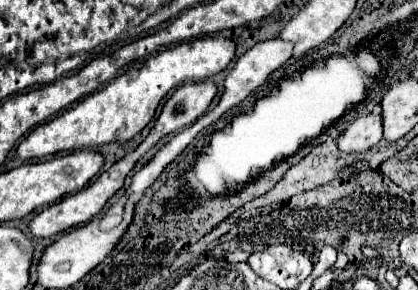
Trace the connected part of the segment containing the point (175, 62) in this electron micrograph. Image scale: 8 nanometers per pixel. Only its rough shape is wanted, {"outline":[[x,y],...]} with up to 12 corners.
{"outline":[[236,43],[154,53],[18,145],[22,159],[128,141],[162,97],[228,67]]}

